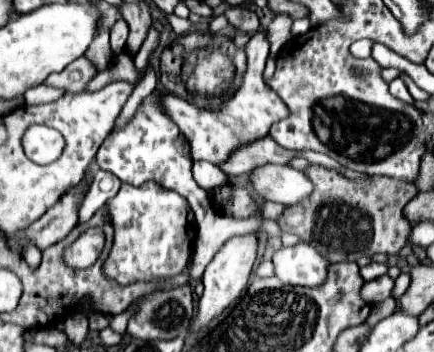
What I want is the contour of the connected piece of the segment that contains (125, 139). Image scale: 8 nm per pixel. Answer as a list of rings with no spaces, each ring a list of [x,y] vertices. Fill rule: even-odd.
[[[157,87],[149,97],[145,97],[145,101],[141,101],[137,113],[131,117],[131,121],[125,127],[109,133],[109,137],[103,141],[97,153],[97,165],[99,169],[105,169],[117,175],[123,183],[143,185],[145,181],[153,181],[169,191],[177,191],[179,195],[187,199],[197,221],[197,241],[195,241],[191,279],[199,279],[205,267],[209,265],[209,261],[213,261],[213,257],[221,249],[221,245],[225,245],[225,241],[229,241],[235,235],[249,235],[255,229],[261,231],[263,225],[261,225],[261,219],[217,217],[205,189],[201,189],[197,181],[193,179],[193,171],[191,171],[193,159],[189,153],[189,143],[185,141],[185,135],[181,133],[181,129],[177,129],[173,119],[165,113],[163,103],[161,103],[163,95],[165,95],[163,89]]]

